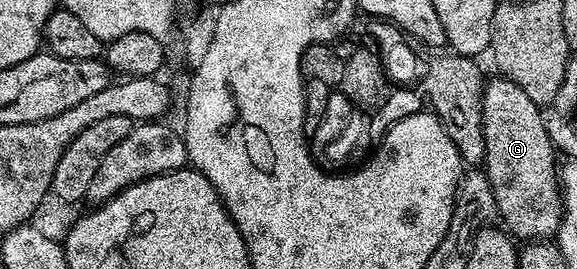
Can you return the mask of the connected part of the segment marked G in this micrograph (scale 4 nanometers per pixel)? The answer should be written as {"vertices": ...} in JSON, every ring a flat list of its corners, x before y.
{"vertices":[[500,76,490,77,485,84,485,91,483,92,483,132,485,133,485,160,483,169,485,174,489,177,491,184,491,192,493,199,497,205,496,213,501,214,504,229,510,235,516,236,521,240,545,240,550,236,556,235,559,224,561,223,561,183,559,181,559,158,553,148,553,141,545,127,545,114,542,107,535,104,535,100,531,100,531,96,527,96,527,92,523,92,523,88,519,88,519,84,515,84,510,78,502,78]]}

